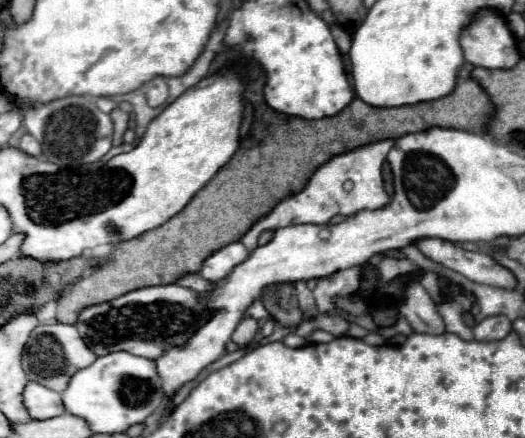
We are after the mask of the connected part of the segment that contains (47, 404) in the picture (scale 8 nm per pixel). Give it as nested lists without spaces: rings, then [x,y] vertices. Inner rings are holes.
[[[29,383],[25,387],[23,399],[33,419],[51,419],[51,417],[59,417],[65,413],[61,395],[39,383]]]

